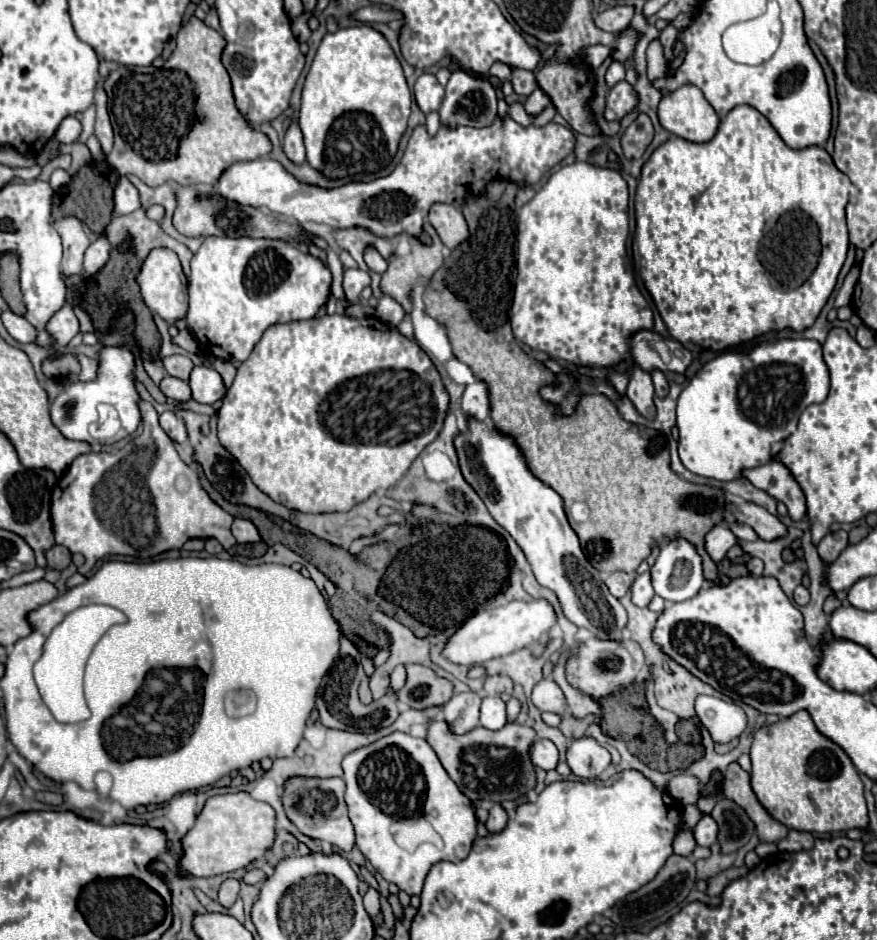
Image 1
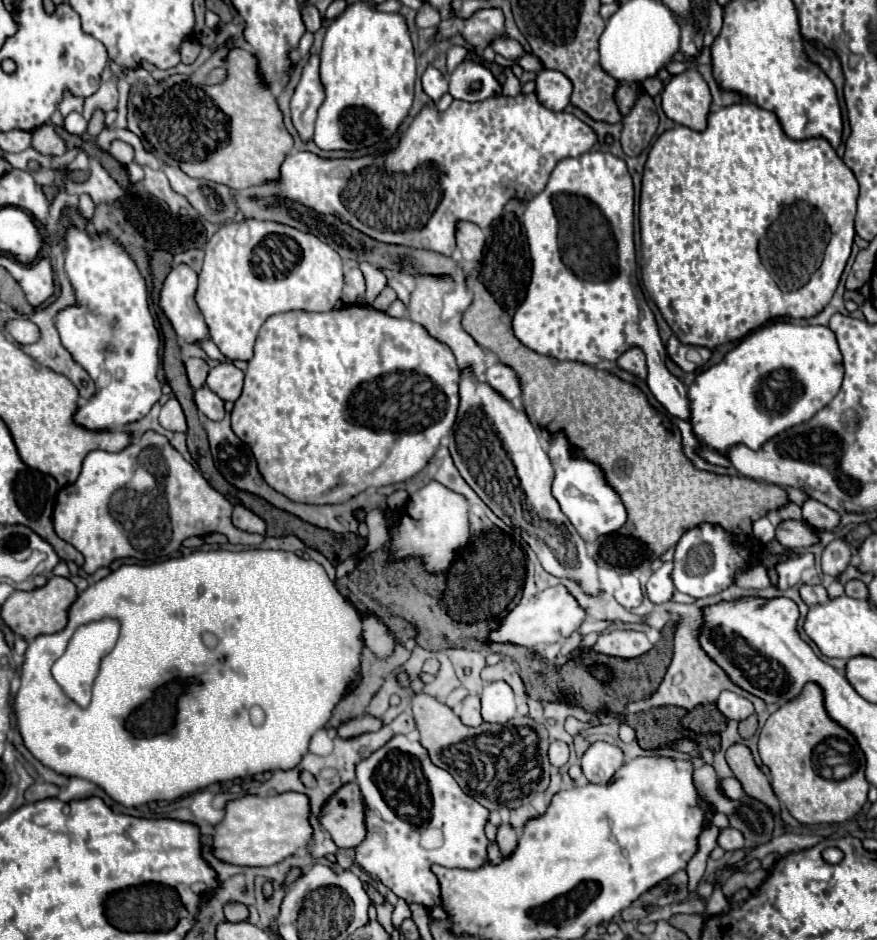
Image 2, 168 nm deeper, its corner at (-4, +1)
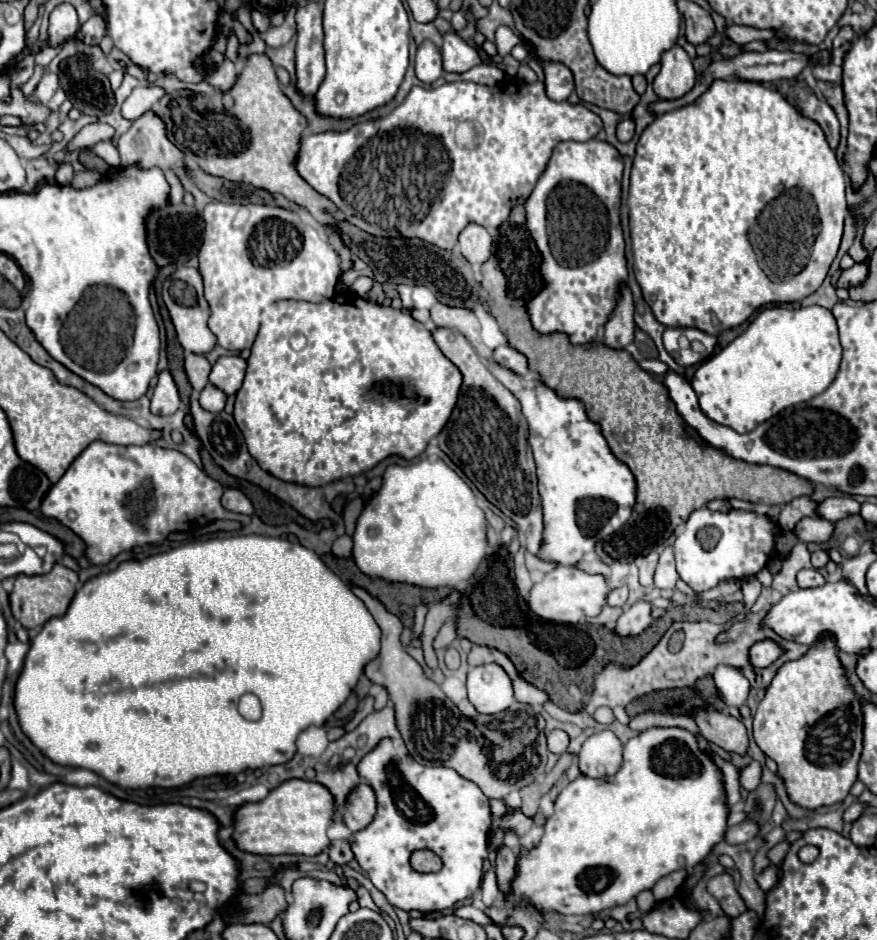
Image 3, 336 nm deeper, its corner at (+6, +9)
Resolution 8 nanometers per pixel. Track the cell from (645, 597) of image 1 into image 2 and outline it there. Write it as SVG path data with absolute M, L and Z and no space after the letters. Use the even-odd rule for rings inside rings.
M664 562L664 566L660 570L656 570L648 584L646 584L646 590L648 590L648 598L654 602L654 604L664 604L668 600L672 600L672 594L674 594L674 582L672 582L672 562Z

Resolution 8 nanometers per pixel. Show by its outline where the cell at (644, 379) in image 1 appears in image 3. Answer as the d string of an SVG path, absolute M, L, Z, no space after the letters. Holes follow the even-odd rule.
M624 286L620 290L620 302L618 302L612 318L604 326L604 330L606 330L604 344L608 348L624 350L630 342L634 342L634 332L636 332L634 304L632 304L632 294L630 294L628 286Z

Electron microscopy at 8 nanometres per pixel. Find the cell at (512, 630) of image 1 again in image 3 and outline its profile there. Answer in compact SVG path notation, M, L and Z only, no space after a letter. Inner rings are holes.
M556 566L544 580L532 586L528 596L528 608L536 612L542 620L556 620L560 624L576 624L588 616L598 616L606 604L608 584L602 576L590 576L576 566Z

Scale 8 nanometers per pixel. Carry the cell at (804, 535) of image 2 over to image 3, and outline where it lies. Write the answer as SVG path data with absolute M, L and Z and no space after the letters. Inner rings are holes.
M812 516L812 518L802 518L796 528L794 534L800 542L826 542L832 536L832 522L820 518L820 516Z

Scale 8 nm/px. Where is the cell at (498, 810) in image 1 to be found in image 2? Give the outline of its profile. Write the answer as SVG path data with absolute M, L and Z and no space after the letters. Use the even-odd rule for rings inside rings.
M502 824L502 826L498 828L496 842L498 842L498 846L500 846L500 852L502 852L502 856L504 856L504 858L512 856L512 852L514 852L514 850L516 850L516 846L518 846L518 838L516 838L516 834L514 834L512 826L506 826L506 824Z

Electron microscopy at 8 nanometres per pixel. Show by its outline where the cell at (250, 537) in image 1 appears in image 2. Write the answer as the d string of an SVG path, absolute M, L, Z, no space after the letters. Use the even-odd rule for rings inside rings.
M236 504L234 506L234 512L232 512L232 522L234 526L238 526L240 530L246 530L246 532L254 532L254 534L264 534L266 526L264 526L264 520L258 518L254 512L250 512L248 508Z

